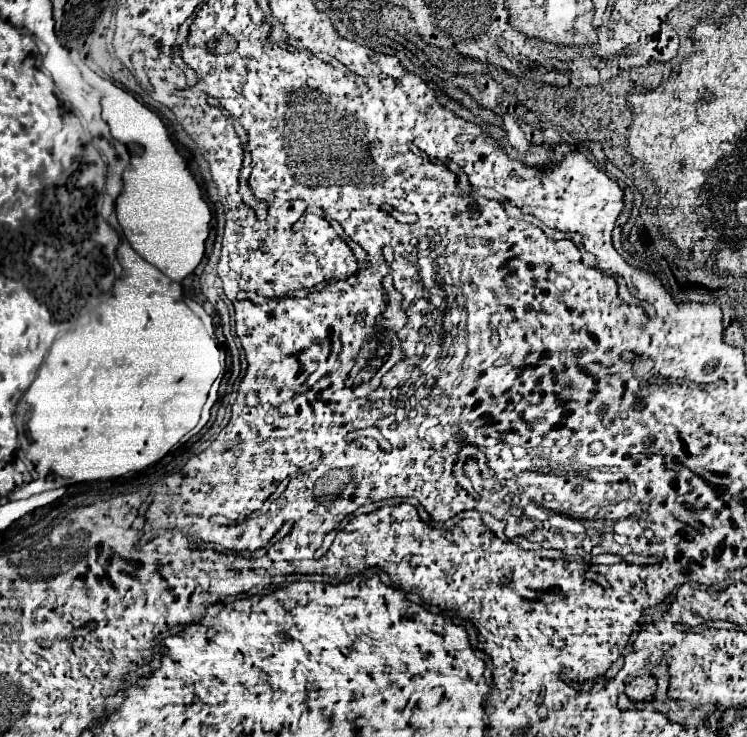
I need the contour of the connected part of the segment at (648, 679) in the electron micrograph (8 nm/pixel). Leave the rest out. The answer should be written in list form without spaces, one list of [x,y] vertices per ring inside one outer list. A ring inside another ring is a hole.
[[[644,674],[636,677],[627,684],[625,693],[632,701],[653,701],[655,697],[655,677],[650,674]]]

